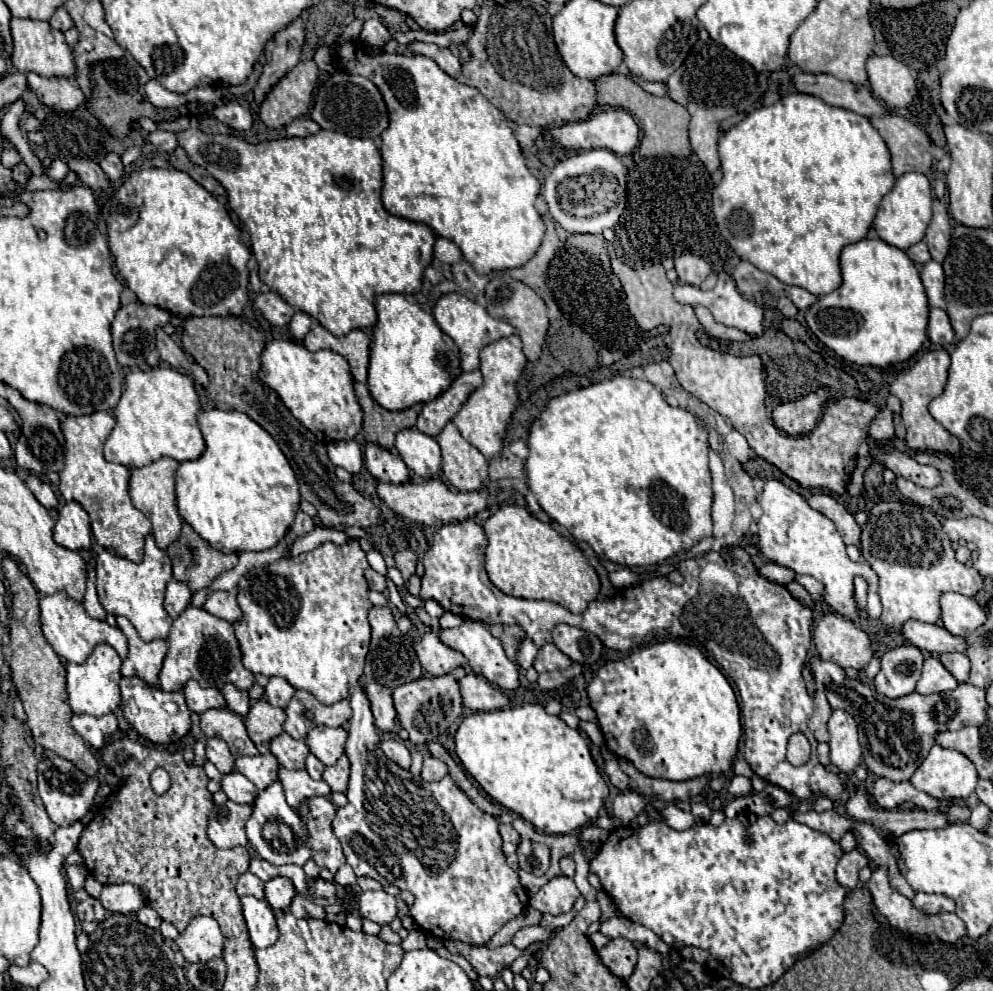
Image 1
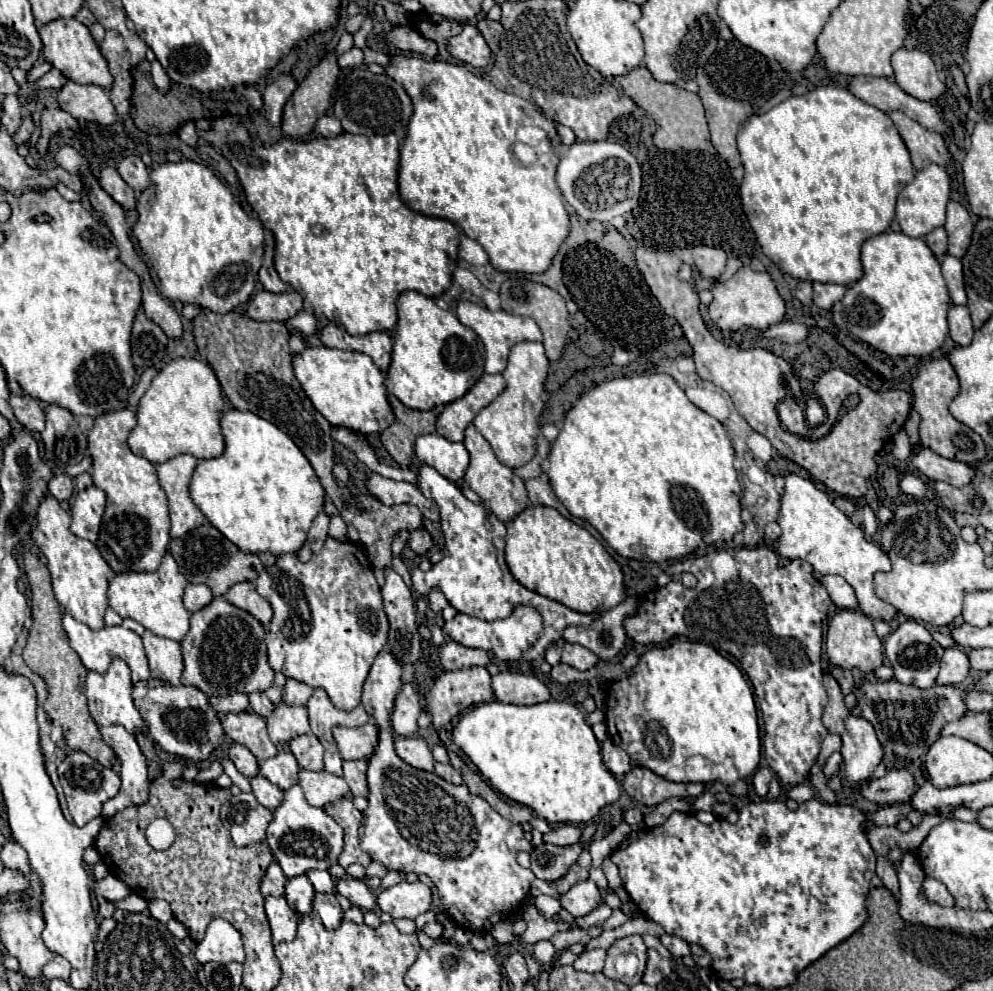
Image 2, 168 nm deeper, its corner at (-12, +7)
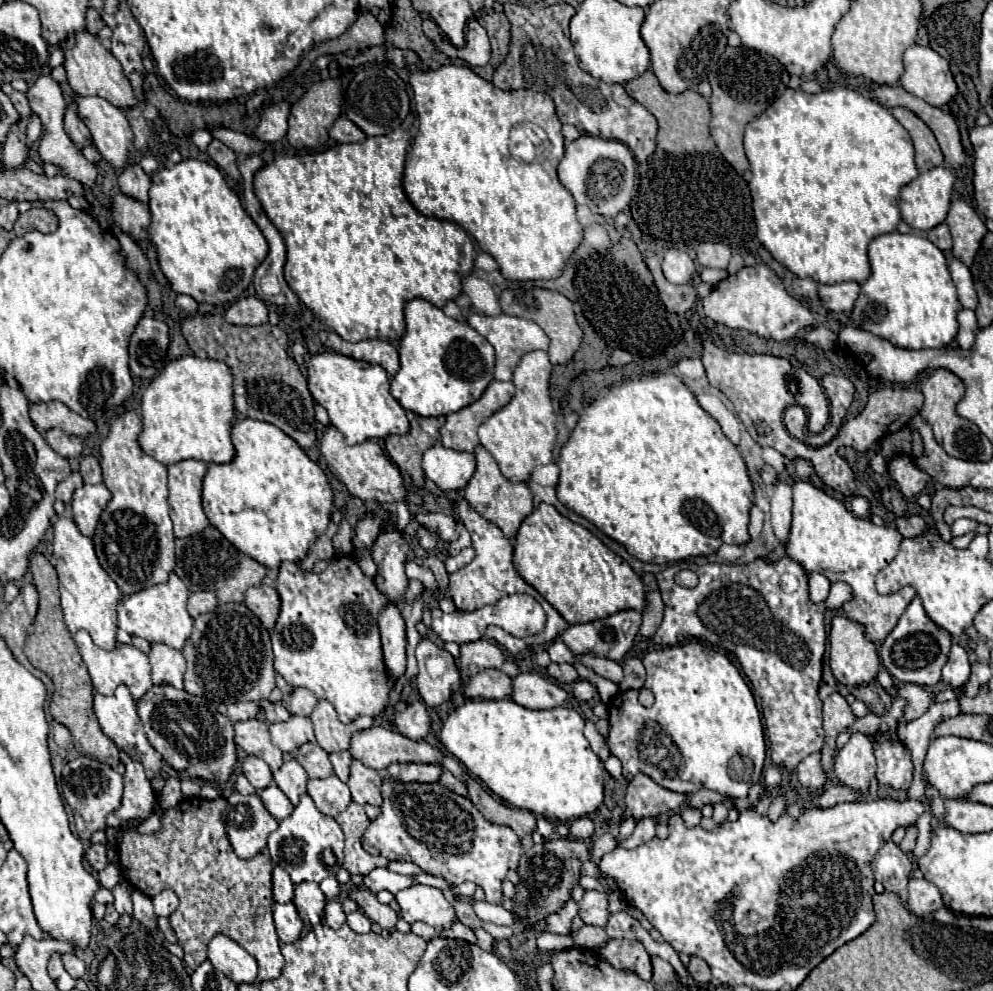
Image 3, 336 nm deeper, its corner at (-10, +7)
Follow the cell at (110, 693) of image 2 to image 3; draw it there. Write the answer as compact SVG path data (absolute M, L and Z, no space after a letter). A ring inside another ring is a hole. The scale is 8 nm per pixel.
M120 684L110 696L102 696L100 692L94 694L94 714L100 722L100 728L102 732L120 748L124 750L126 754L134 756L136 760L142 762L144 770L146 770L146 776L148 778L154 778L158 776L158 772L162 770L162 756L152 748L152 744L148 742L146 734L144 734L144 728L142 728L142 722L138 718L138 712L136 712L136 704L134 704L134 698L130 696L128 688L124 684Z

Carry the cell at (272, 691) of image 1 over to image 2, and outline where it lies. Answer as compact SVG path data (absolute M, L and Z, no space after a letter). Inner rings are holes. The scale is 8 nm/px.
M288 678L286 686L284 686L284 696L282 696L282 700L284 700L288 706L306 706L306 702L308 702L310 696L312 696L312 692L314 692L314 690L312 690L310 686L306 686L306 684L298 682L298 680Z

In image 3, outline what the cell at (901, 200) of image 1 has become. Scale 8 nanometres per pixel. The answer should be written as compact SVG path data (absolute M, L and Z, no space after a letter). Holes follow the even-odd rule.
M936 166L928 172L922 172L900 192L898 206L902 220L910 228L926 232L942 224L948 214L952 186L954 174L944 166Z

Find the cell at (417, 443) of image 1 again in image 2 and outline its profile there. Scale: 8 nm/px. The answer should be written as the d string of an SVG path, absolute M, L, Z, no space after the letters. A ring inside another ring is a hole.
M428 434L420 436L414 448L422 464L436 468L450 482L458 482L464 478L470 464L470 454L464 444L450 442L438 434Z

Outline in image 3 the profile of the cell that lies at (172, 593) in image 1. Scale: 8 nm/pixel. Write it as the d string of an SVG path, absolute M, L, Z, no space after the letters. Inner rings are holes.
M200 590L200 592L194 592L194 594L190 594L190 598L188 598L188 614L192 616L192 618L196 618L196 616L200 616L200 614L206 614L206 612L212 612L214 608L216 608L216 596L214 596L214 592L210 592L210 590Z

